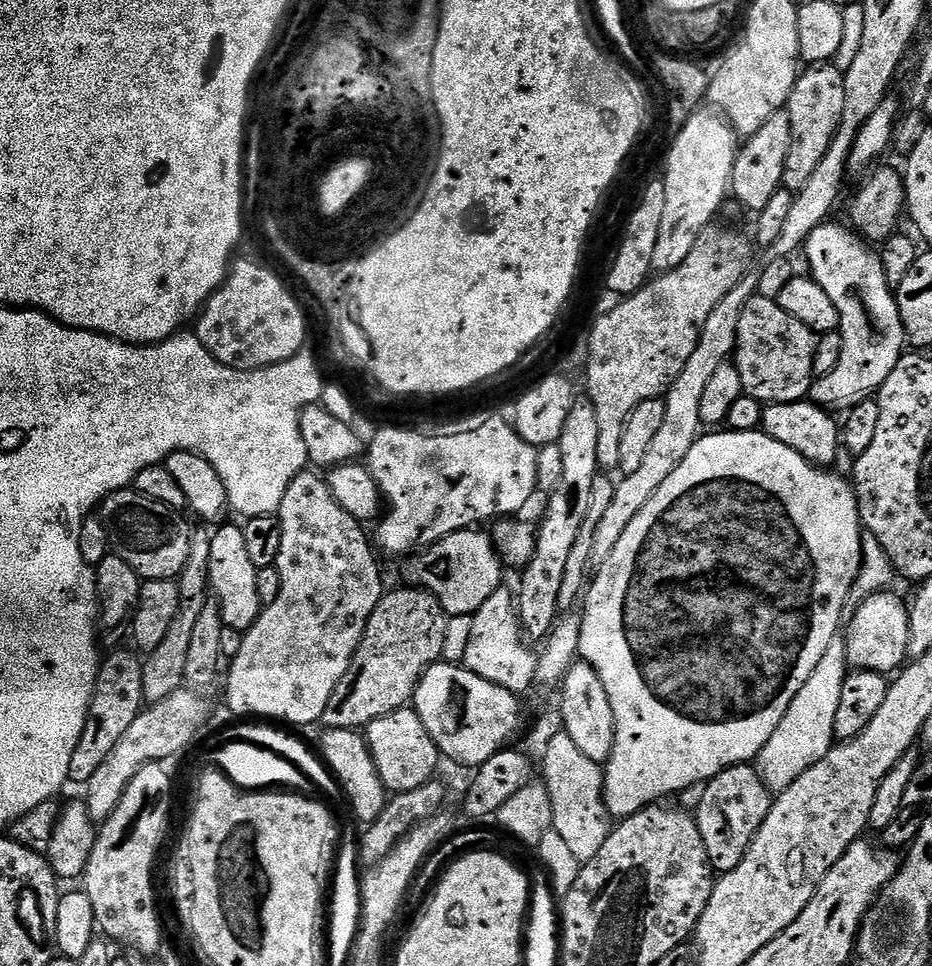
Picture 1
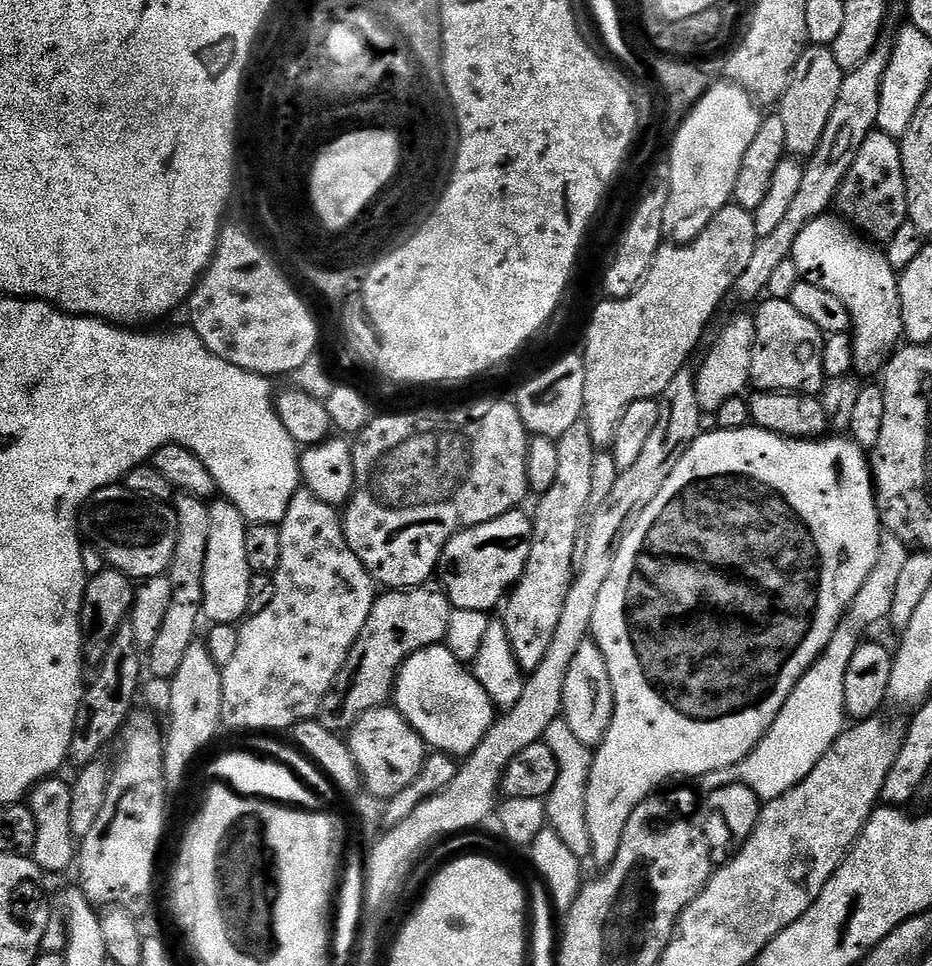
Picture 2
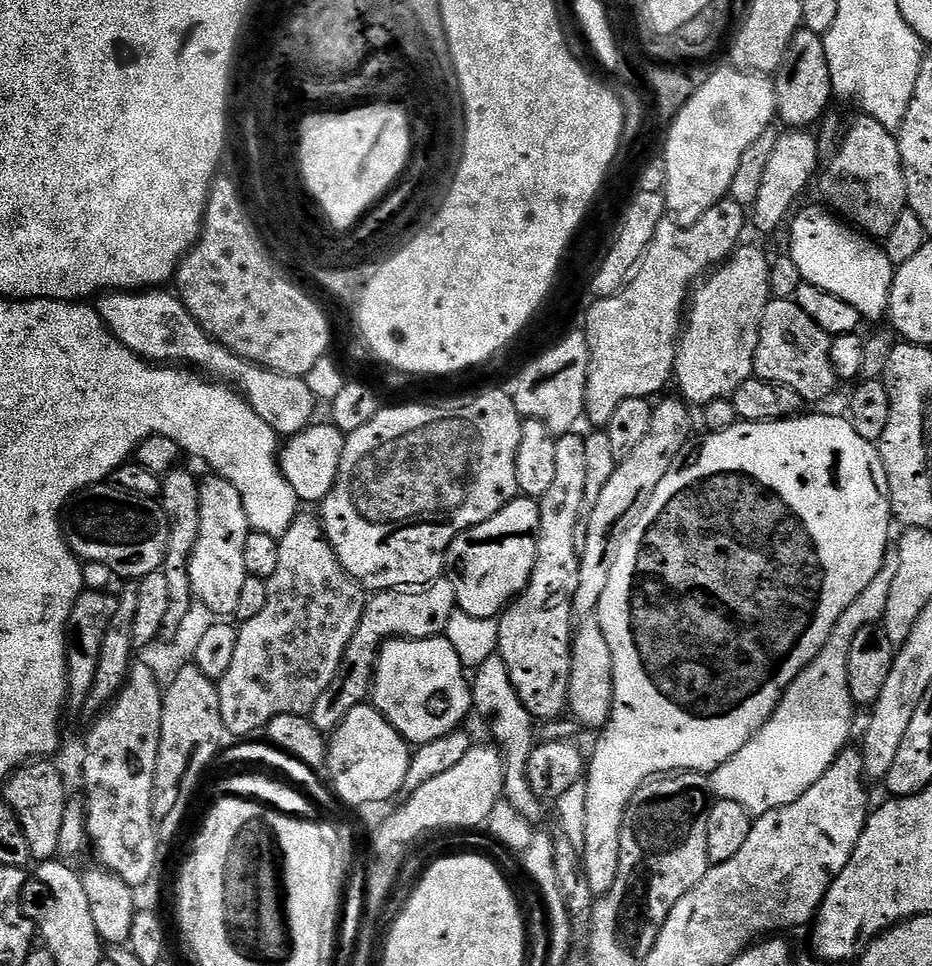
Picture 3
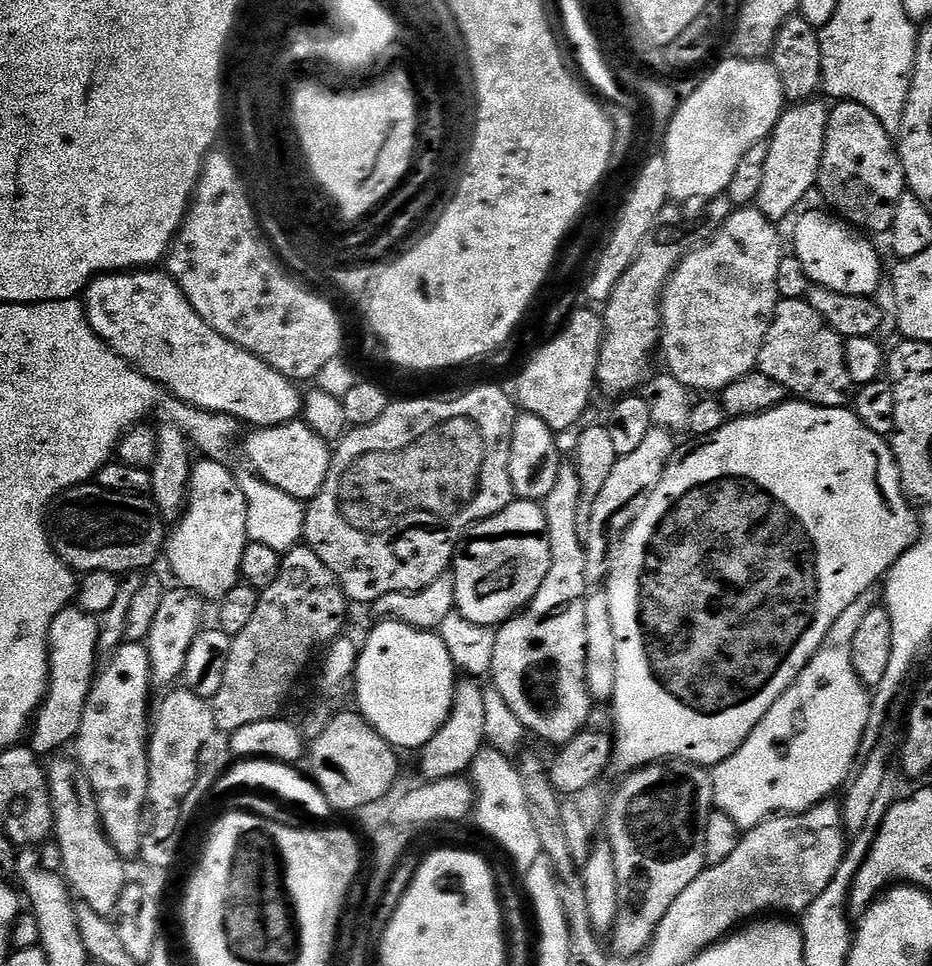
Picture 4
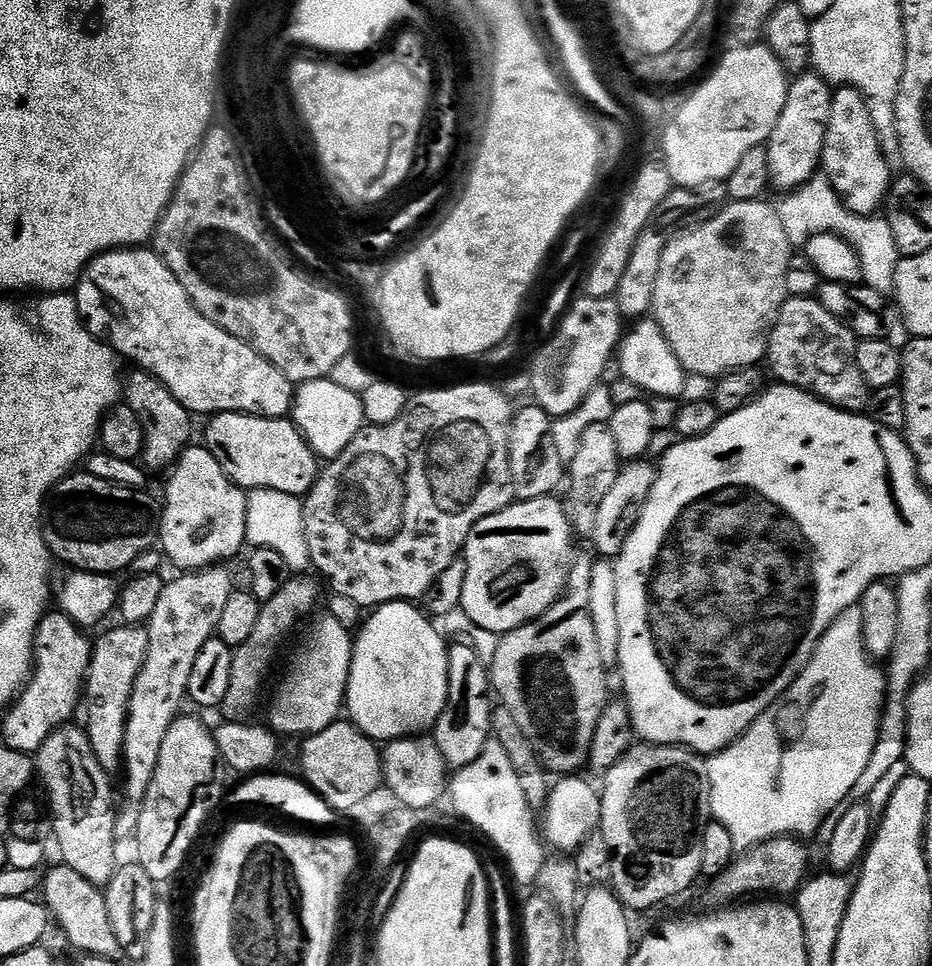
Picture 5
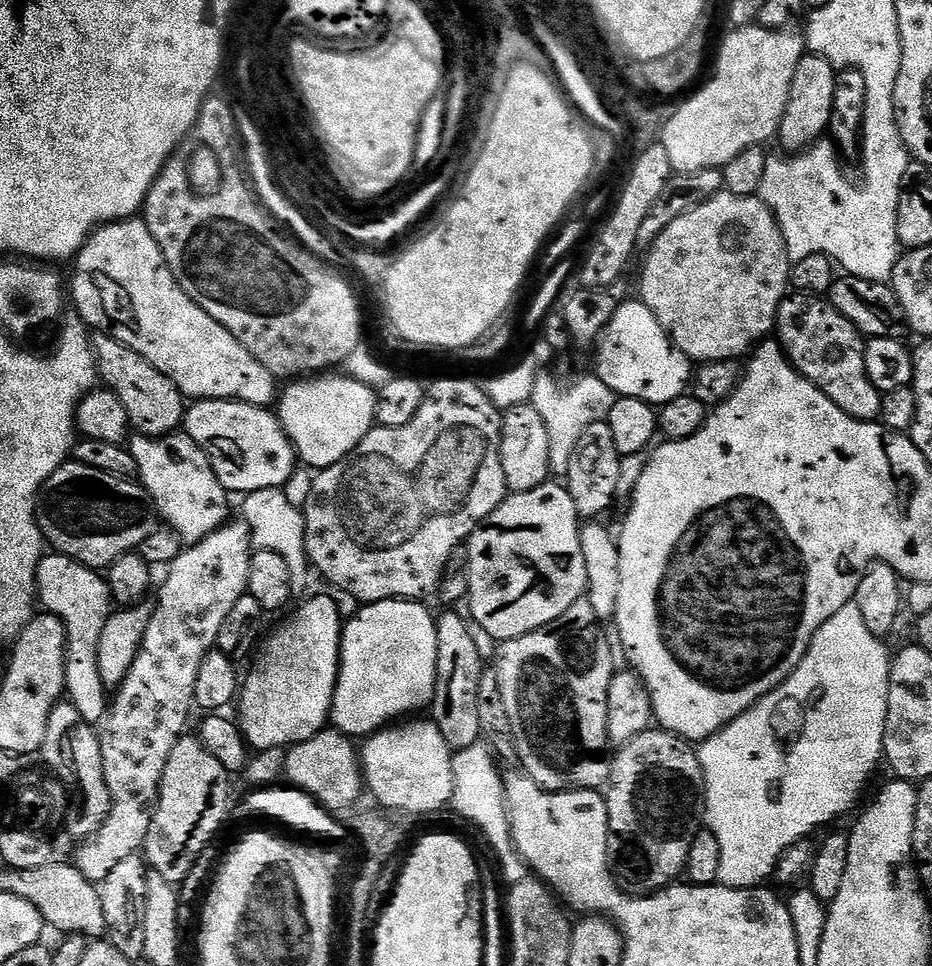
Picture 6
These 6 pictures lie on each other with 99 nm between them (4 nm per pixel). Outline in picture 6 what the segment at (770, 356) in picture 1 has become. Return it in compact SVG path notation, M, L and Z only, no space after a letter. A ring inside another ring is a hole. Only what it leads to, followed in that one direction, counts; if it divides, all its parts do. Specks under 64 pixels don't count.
M807 294L785 296L776 315L774 332L792 367L818 386L834 406L856 420L875 421L879 417L882 393L866 374L865 337L849 320L842 318L825 297Z

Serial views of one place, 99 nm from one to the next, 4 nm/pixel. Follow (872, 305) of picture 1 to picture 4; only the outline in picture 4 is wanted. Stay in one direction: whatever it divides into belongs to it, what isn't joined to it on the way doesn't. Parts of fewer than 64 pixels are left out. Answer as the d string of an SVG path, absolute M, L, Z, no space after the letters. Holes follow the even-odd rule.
M801 211L799 215L795 217L796 229L792 232L792 244L794 247L794 254L802 262L802 266L806 266L806 274L809 278L816 278L820 276L818 280L819 287L821 288L834 288L837 289L842 294L854 294L855 296L872 296L875 294L882 283L882 277L880 277L880 256L876 253L876 248L871 244L869 237L867 235L861 234L857 229L853 228L851 224L837 218L835 215L829 214L827 211L824 212L804 212Z

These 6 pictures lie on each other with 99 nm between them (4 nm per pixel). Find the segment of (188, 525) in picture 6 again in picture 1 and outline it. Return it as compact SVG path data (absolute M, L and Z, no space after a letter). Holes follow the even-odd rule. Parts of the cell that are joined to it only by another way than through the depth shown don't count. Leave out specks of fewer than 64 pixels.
M239 523L219 525L217 532L211 533L210 542L210 584L214 589L215 599L220 605L220 613L224 626L245 633L251 624L260 616L262 605L258 598L258 569L250 562L250 554L246 551L246 542L242 538L242 527Z

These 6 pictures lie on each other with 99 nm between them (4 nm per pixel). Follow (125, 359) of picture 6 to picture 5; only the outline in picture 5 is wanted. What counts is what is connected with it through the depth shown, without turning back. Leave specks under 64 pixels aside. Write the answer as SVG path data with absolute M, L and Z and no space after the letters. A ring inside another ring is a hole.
M136 370L133 373L129 380L127 377L126 383L123 385L122 396L130 406L130 410L134 410L134 414L138 414L144 427L146 442L144 443L142 464L145 469L151 470L153 473L155 473L154 471L163 473L165 470L171 469L172 465L176 463L176 459L184 453L184 449L193 443L192 420L194 421L194 416L193 413L186 410L186 406L182 406L182 402L178 402L178 398L174 398L174 394L170 394L166 385L152 373L143 370Z

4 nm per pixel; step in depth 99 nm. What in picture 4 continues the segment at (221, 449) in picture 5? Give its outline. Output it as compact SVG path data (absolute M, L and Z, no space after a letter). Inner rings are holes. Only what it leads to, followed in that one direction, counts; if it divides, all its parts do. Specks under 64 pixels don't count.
M307 422L279 424L273 428L256 428L244 440L244 452L252 463L251 471L261 480L290 494L295 500L313 500L326 482L333 449Z

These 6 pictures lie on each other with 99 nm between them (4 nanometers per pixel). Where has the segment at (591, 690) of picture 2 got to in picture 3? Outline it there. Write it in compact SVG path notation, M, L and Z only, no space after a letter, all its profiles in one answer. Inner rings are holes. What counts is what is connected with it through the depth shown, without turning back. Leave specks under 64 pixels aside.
M595 615L583 617L575 625L572 637L572 665L570 666L570 686L568 687L567 711L576 715L580 724L588 728L603 729L612 719L612 695L614 694L614 658L610 654L610 646L606 646L606 634L602 634L602 626Z

